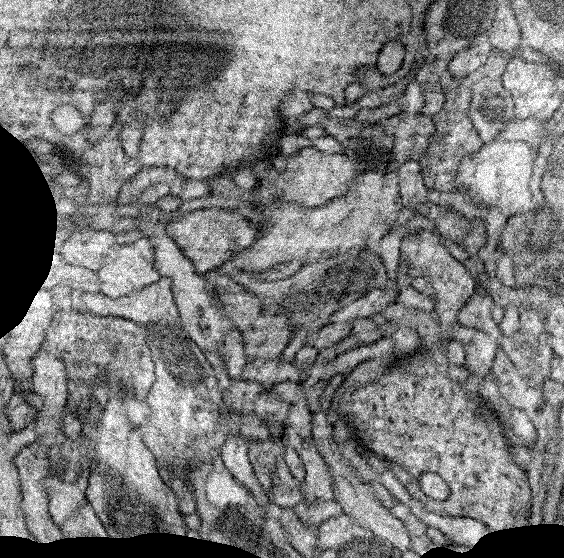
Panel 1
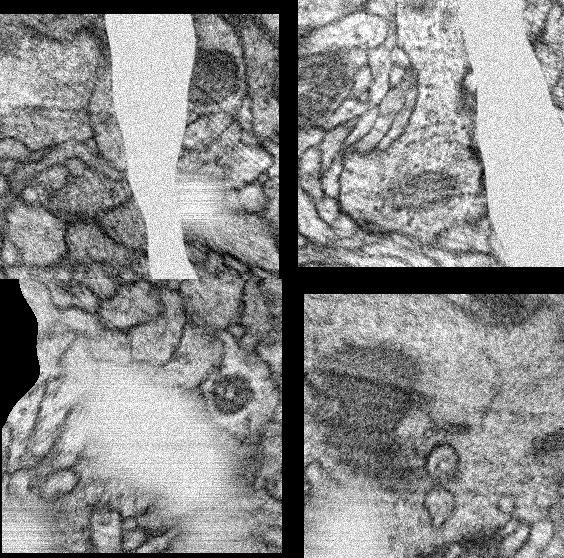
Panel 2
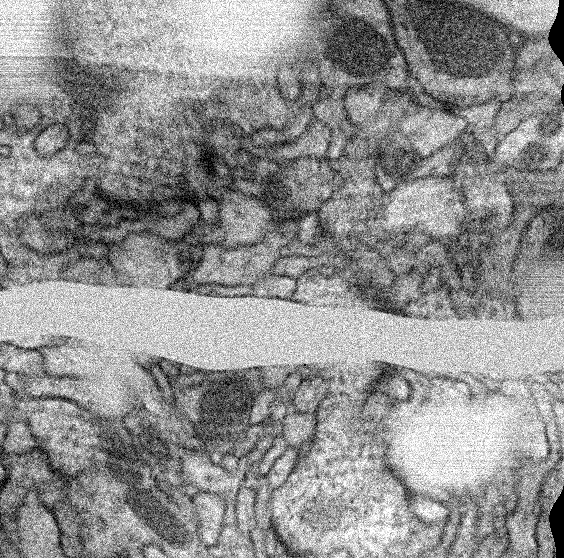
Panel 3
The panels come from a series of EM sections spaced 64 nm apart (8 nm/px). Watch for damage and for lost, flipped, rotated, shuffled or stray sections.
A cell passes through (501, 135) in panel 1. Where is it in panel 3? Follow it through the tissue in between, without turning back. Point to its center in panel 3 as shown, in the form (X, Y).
(441, 162)

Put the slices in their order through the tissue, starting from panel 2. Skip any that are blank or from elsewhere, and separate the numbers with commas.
2, 3, 1

